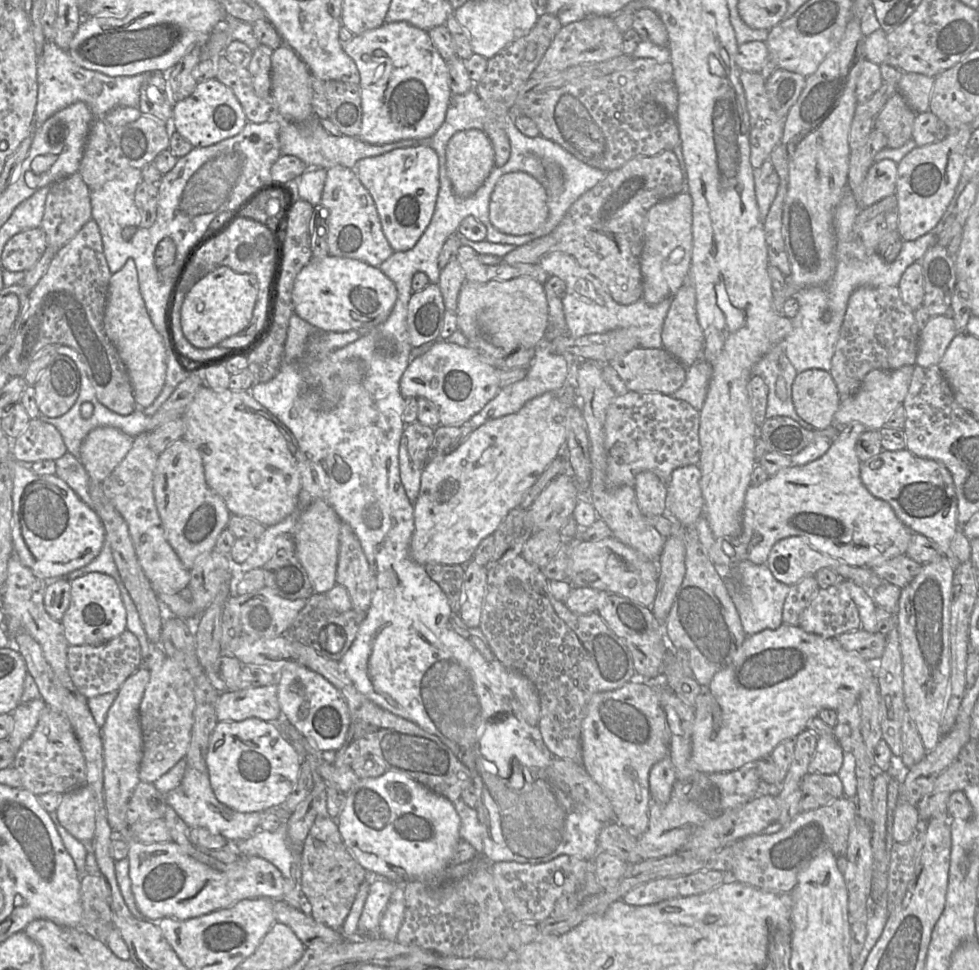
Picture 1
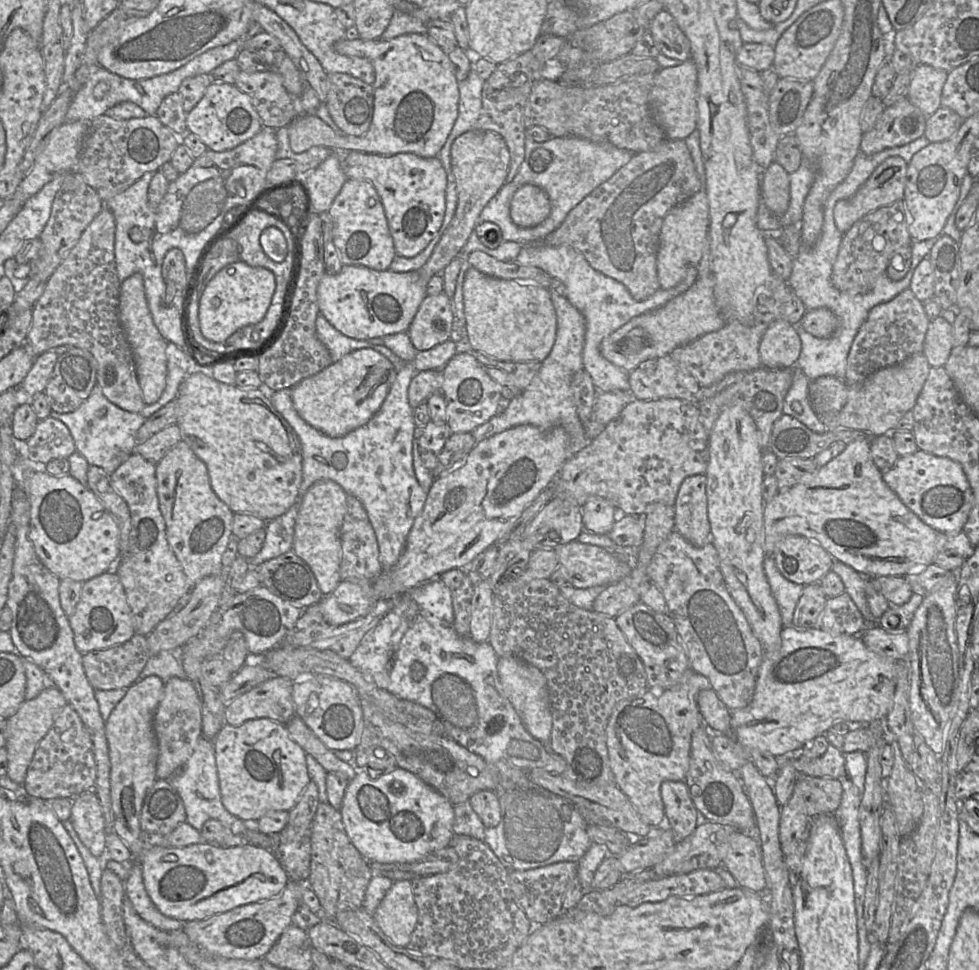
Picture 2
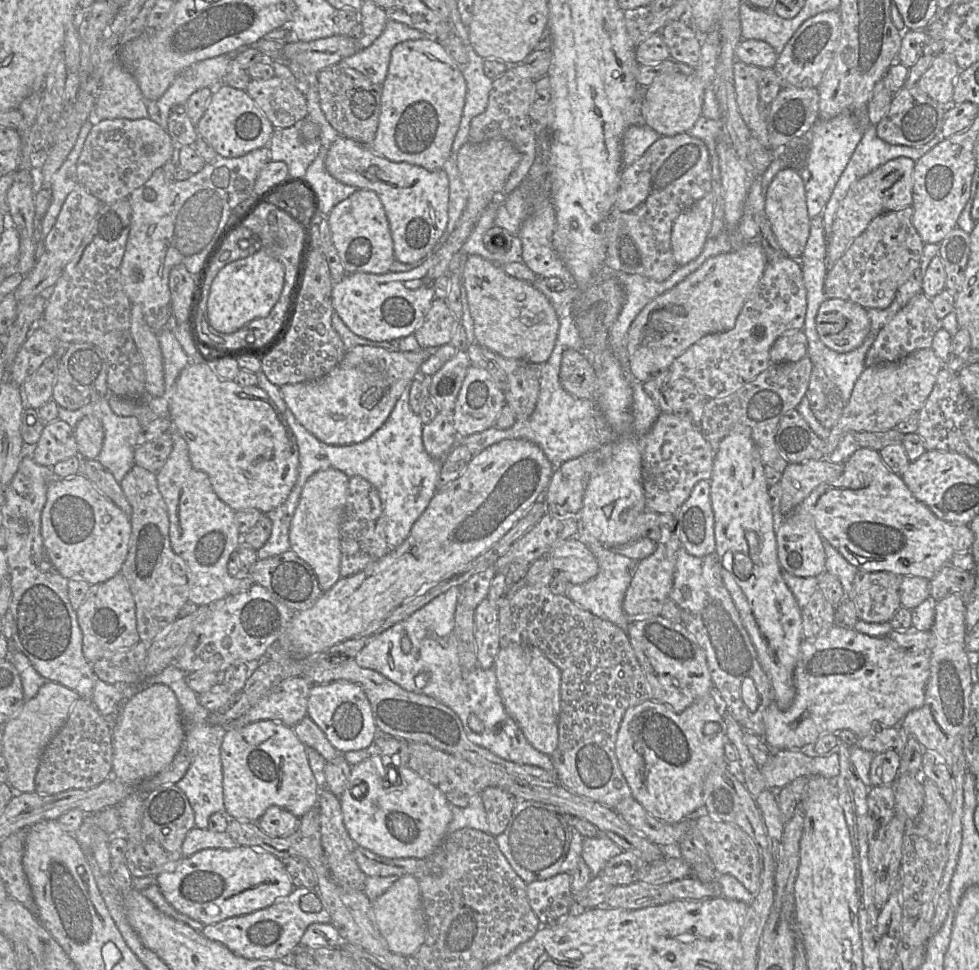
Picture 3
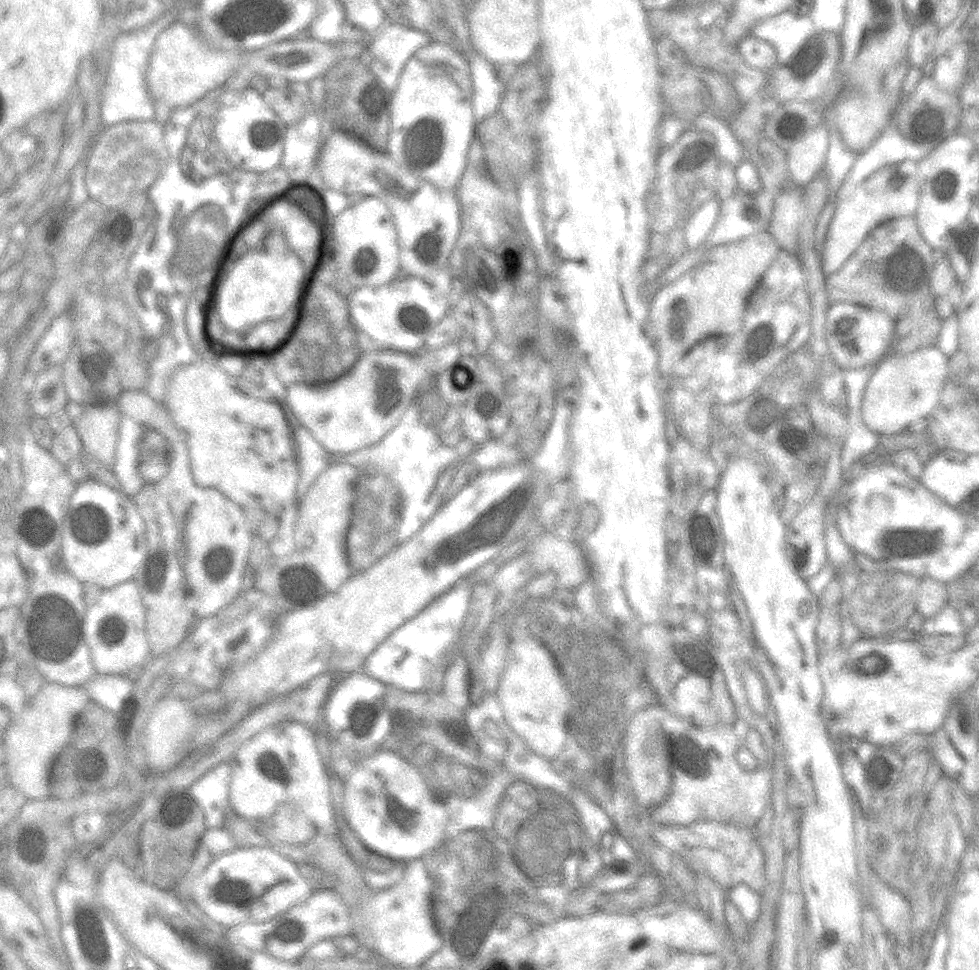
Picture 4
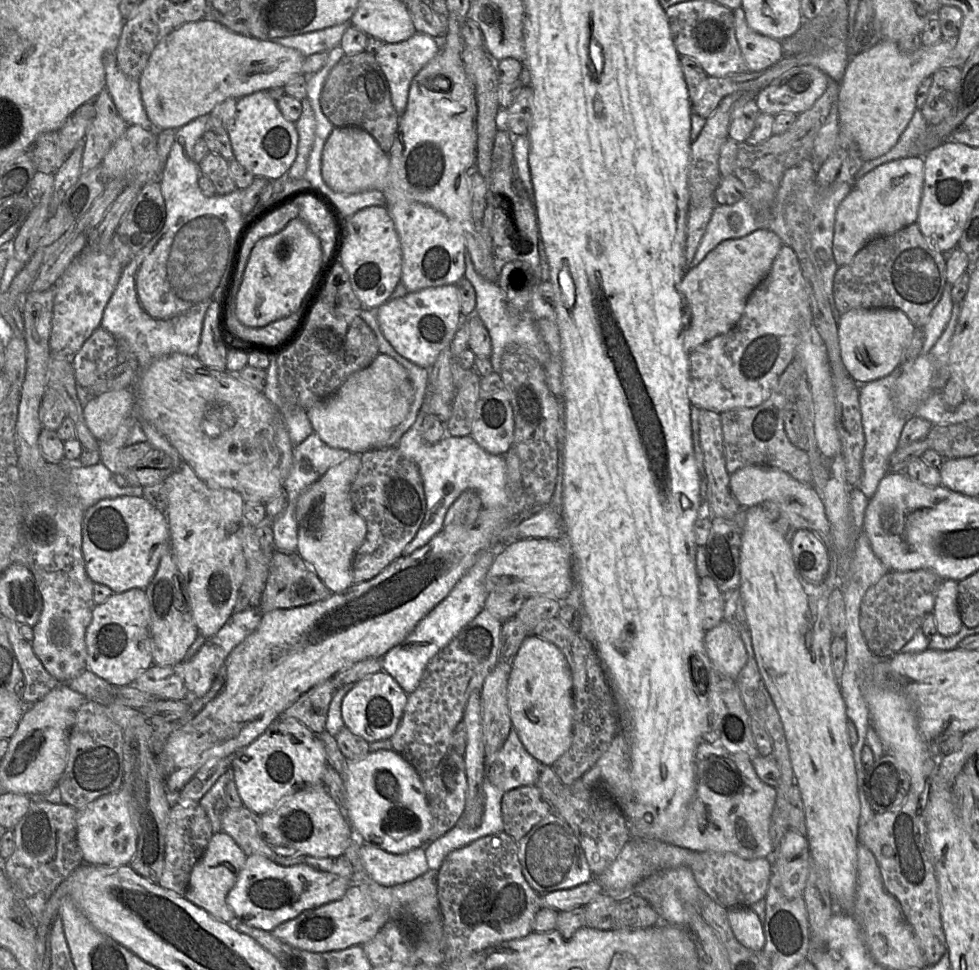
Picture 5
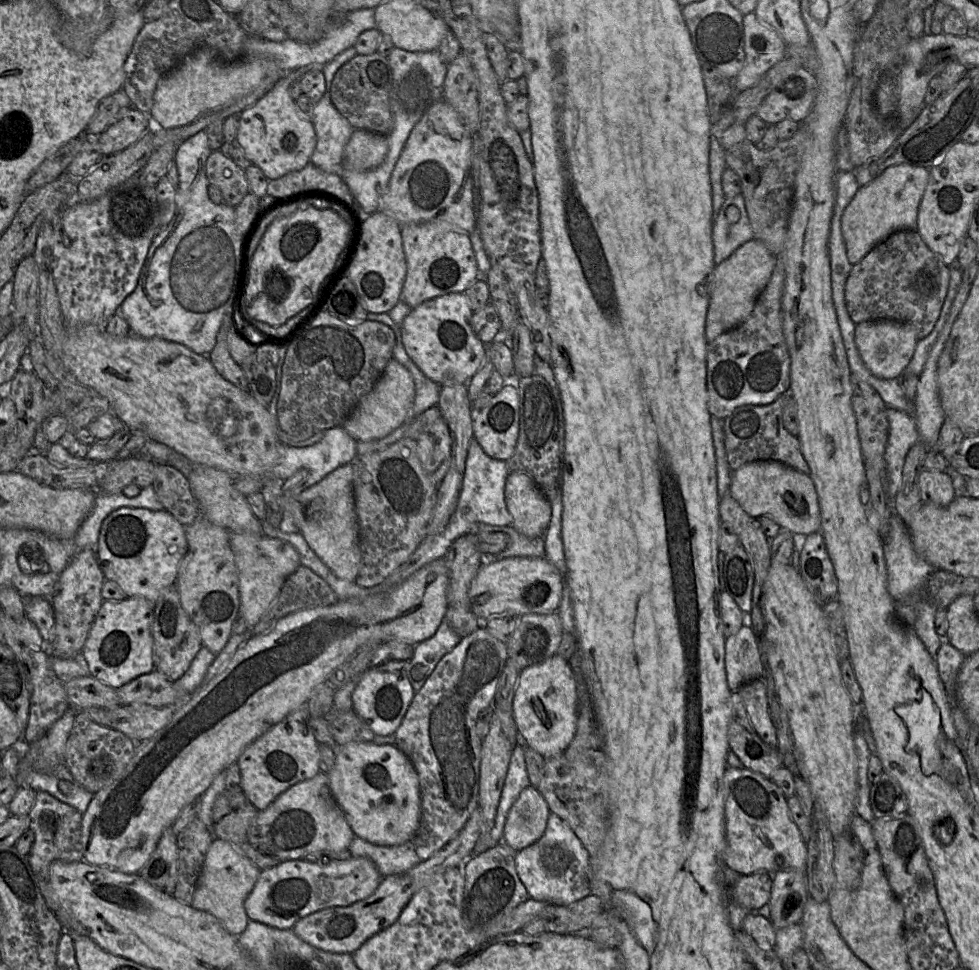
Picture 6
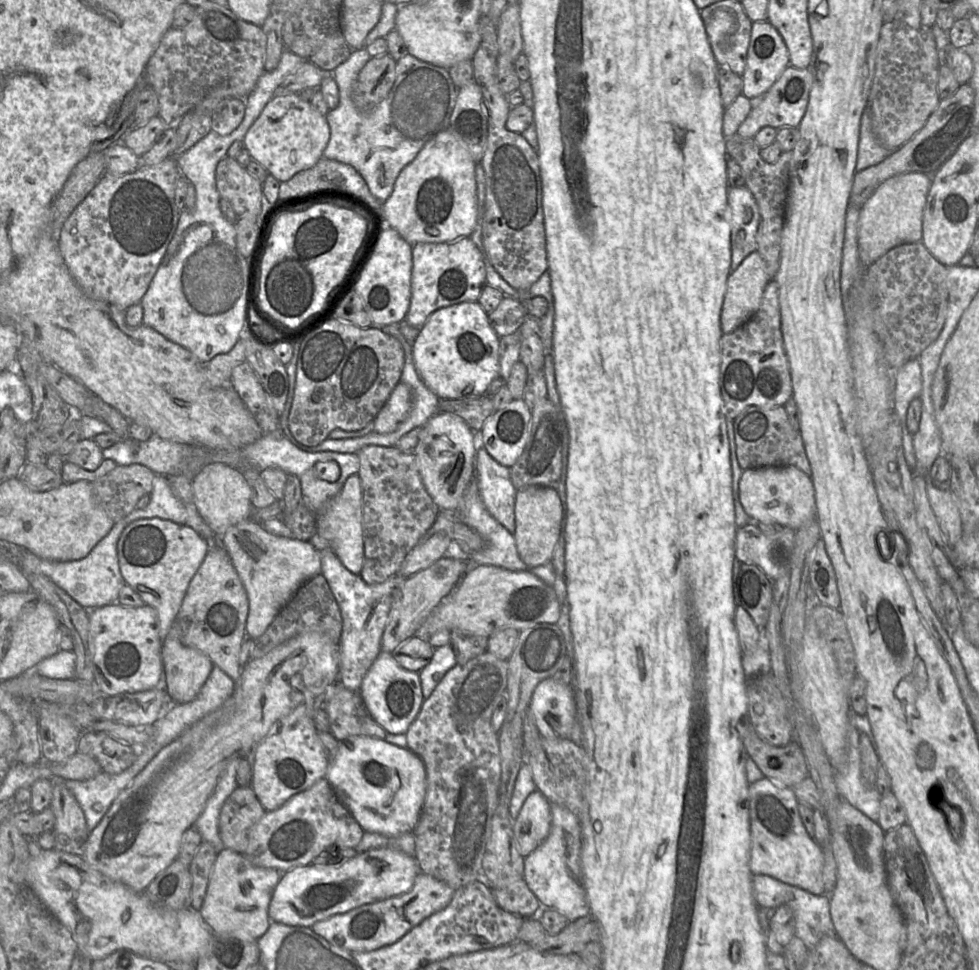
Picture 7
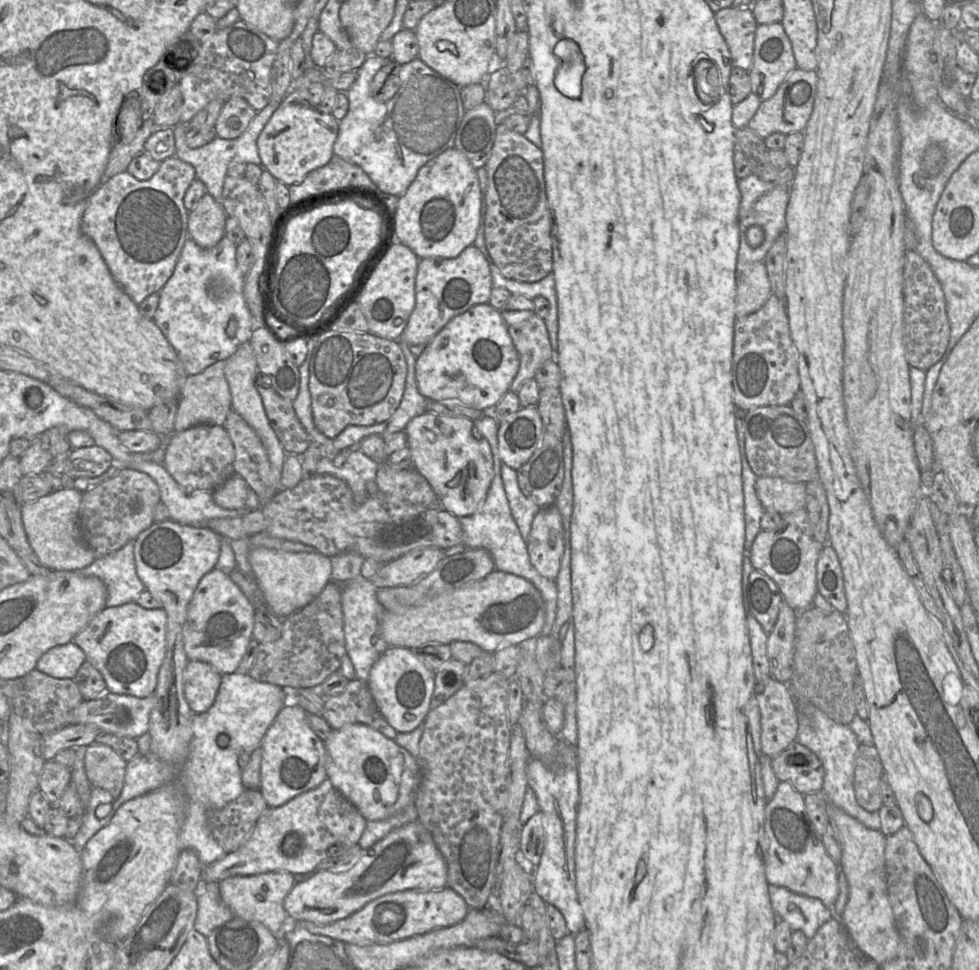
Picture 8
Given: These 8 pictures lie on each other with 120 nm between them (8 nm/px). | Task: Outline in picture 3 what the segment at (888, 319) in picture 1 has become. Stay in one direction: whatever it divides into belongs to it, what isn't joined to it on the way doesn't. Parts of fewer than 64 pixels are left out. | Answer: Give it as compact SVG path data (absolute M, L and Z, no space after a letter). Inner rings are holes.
M924 293L915 295L878 331L865 355L866 367L899 361L917 350L931 347L935 333L941 328L931 300Z

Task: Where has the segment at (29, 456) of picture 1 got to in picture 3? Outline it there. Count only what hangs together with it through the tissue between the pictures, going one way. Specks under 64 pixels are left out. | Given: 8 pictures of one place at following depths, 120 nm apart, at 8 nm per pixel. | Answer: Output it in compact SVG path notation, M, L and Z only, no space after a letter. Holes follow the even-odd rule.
M59 419L45 425L39 441L32 447L33 460L45 467L52 468L74 456L79 456L74 429Z

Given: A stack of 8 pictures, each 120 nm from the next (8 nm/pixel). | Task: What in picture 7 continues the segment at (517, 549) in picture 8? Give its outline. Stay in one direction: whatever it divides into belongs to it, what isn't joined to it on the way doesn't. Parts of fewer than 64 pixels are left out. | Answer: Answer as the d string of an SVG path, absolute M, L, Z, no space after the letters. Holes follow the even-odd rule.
M476 479L470 482L470 487L467 490L460 502L459 520L465 525L477 531L485 540L485 547L477 552L472 552L468 559L470 564L486 564L499 566L511 571L528 571L541 579L545 584L554 586L555 583L555 570L552 562L546 564L530 567L521 559L514 535L509 532L503 525L501 525L485 508L478 490Z

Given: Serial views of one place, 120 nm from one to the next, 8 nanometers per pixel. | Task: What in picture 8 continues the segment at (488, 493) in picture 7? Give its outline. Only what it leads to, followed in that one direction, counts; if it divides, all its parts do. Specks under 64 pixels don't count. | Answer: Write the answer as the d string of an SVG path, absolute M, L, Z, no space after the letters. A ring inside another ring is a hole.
M504 462L501 464L501 479L512 517L526 543L540 507L523 494L519 488L517 472Z

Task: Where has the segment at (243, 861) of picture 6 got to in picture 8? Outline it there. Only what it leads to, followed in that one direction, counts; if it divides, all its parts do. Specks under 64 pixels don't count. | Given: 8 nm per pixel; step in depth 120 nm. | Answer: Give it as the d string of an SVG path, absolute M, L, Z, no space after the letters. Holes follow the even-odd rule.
M273 871L251 876L233 876L217 884L223 902L235 917L257 921L267 927L277 938L283 939L287 930L295 929L283 907L284 899L294 886L294 876L289 872Z

